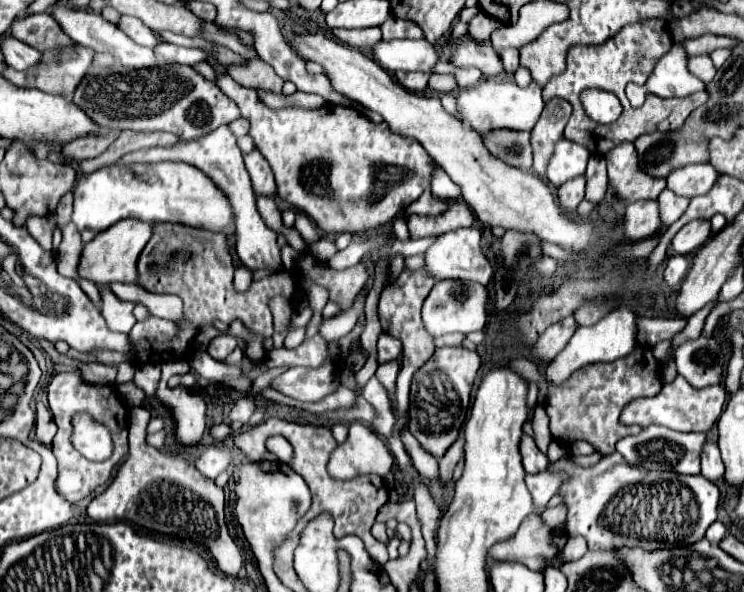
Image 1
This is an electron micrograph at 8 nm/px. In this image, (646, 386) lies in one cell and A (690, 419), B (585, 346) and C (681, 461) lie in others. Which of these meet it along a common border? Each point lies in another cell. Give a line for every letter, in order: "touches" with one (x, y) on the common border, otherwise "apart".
A: touches (628, 403)
B: touches (592, 363)
C: touches (624, 437)

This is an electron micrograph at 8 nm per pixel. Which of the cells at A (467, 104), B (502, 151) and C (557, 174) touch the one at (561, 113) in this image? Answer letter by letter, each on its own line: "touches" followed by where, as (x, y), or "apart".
A: touches (539, 117)
B: touches (532, 150)
C: touches (551, 157)

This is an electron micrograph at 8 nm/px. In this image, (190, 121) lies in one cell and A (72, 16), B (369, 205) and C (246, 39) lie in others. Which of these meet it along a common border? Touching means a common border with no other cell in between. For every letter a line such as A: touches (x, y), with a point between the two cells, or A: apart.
A: touches (137, 67)
B: touches (229, 97)
C: apart

